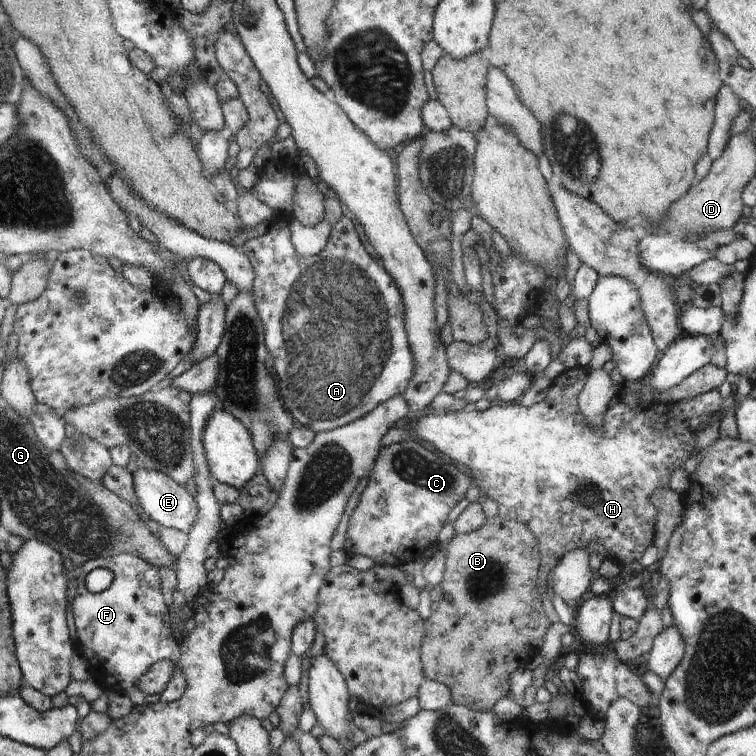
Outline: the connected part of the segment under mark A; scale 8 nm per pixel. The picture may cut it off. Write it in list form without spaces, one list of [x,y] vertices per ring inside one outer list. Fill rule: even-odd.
[[[284,215],[275,217],[268,223],[265,234],[250,238],[241,249],[254,265],[255,280],[252,293],[264,328],[265,344],[270,344],[268,340],[272,340],[274,326],[280,326],[278,332],[286,334],[284,342],[290,344],[286,354],[286,360],[290,362],[286,368],[286,380],[288,380],[286,390],[290,392],[286,410],[294,416],[296,424],[308,427],[315,433],[326,432],[343,427],[353,420],[362,419],[363,416],[374,411],[379,404],[386,403],[394,396],[402,395],[414,376],[416,362],[408,342],[408,332],[404,328],[406,310],[404,310],[402,292],[391,273],[376,260],[372,260],[370,254],[364,250],[358,232],[354,232],[352,220],[345,215],[340,216],[340,220],[331,228],[326,246],[318,254],[306,258],[294,251],[288,219],[288,216]],[[284,310],[286,310],[286,320],[274,320],[274,312],[284,318]]]

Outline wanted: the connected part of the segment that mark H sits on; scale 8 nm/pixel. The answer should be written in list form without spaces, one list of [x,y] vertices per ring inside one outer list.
[[[573,367],[565,369],[557,376],[548,389],[548,394],[542,402],[534,404],[534,406],[525,407],[518,403],[509,403],[506,406],[494,404],[482,412],[478,412],[473,407],[468,407],[458,412],[449,413],[429,413],[428,416],[418,418],[416,422],[412,422],[412,432],[418,438],[432,444],[438,452],[444,452],[449,459],[456,460],[458,464],[465,467],[466,470],[476,479],[477,486],[481,494],[486,495],[492,500],[496,500],[499,508],[500,518],[520,521],[522,524],[528,525],[532,534],[539,541],[539,552],[544,552],[544,572],[540,574],[550,574],[550,570],[558,566],[559,559],[564,555],[570,554],[575,548],[588,548],[588,552],[592,554],[600,554],[604,559],[616,559],[622,566],[622,569],[628,570],[628,566],[636,560],[640,560],[640,556],[644,554],[644,550],[652,544],[654,538],[654,514],[658,512],[654,504],[650,504],[650,494],[652,490],[656,490],[656,486],[662,480],[662,472],[654,466],[654,464],[676,464],[676,470],[688,468],[688,460],[692,460],[692,456],[696,456],[701,451],[700,449],[700,432],[704,432],[705,428],[712,428],[712,424],[716,421],[722,421],[722,416],[725,413],[724,404],[728,404],[728,396],[724,396],[724,392],[719,392],[718,389],[711,390],[704,394],[694,396],[690,400],[680,400],[682,404],[673,404],[677,402],[651,402],[646,408],[635,410],[623,402],[614,404],[604,412],[602,418],[602,426],[600,428],[592,427],[592,422],[579,411],[578,398],[580,391],[583,390],[584,384],[587,382],[587,371],[585,367]]]

